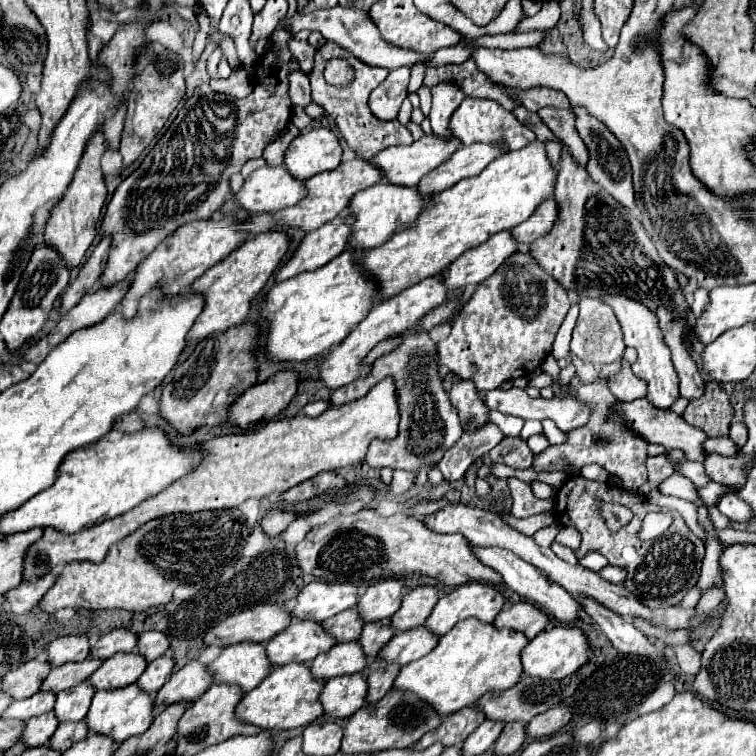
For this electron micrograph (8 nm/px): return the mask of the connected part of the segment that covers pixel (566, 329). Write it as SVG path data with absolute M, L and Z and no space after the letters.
M572 306L570 312L566 314L560 330L558 330L558 336L554 340L554 348L552 348L552 356L558 360L558 358L566 358L568 356L568 346L570 346L570 336L572 336L572 328L576 324L576 318L578 318L578 306Z

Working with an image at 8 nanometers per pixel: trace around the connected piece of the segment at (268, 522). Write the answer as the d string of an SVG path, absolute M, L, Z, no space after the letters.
M272 508L268 512L264 512L262 520L260 520L260 528L268 534L268 536L278 536L282 534L290 522L294 522L298 518L298 510L278 510Z

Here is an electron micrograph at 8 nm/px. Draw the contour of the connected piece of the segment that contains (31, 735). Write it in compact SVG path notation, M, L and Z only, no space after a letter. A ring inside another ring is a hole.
M44 712L40 716L34 716L26 724L26 730L22 734L22 742L28 744L30 748L42 746L52 738L52 734L56 732L58 724L60 724L60 720L56 718L54 712Z

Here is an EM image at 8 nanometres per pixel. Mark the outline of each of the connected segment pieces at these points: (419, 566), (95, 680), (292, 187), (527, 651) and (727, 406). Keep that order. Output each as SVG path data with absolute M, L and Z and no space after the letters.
M362 508L356 514L340 514L328 524L310 530L296 546L296 562L306 574L328 582L352 582L360 588L366 588L372 580L406 576L410 572L432 576L448 586L460 586L466 580L482 580L494 586L502 582L498 574L474 558L462 534L434 534L418 518L406 514L384 518L372 508Z
M118 652L112 658L104 660L104 664L88 680L90 680L90 684L96 686L96 690L124 688L128 684L134 684L142 676L146 666L148 666L148 662L142 654Z
M264 166L254 170L240 192L234 194L238 206L250 214L278 212L286 206L300 202L306 188L300 180L292 178L284 166Z
M552 626L538 634L524 650L522 650L522 666L526 676L538 676L538 678L552 678L562 680L566 676L572 676L578 668L582 668L590 656L588 656L590 644L586 634L576 626Z
M708 382L706 394L688 404L684 420L703 430L708 437L728 436L730 422L734 418L732 404L720 384Z

